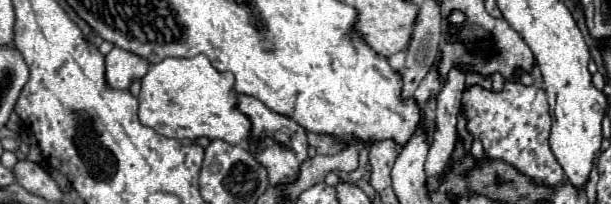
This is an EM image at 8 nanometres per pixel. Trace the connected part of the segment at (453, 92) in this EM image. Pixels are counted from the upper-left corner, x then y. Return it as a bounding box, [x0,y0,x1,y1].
[425,66,465,176]

